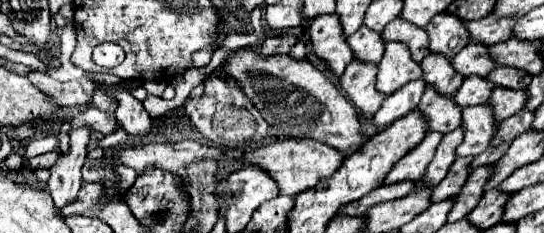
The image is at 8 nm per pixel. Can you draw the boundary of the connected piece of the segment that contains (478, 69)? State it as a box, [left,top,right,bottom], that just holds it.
[452,41,498,77]

